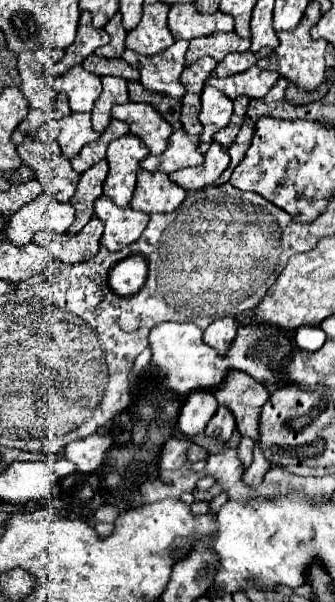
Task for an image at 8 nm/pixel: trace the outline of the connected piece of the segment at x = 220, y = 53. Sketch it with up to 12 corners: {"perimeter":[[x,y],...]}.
{"perimeter":[[236,32],[194,38],[186,66],[202,56],[220,62],[230,52],[250,50],[250,38]]}

